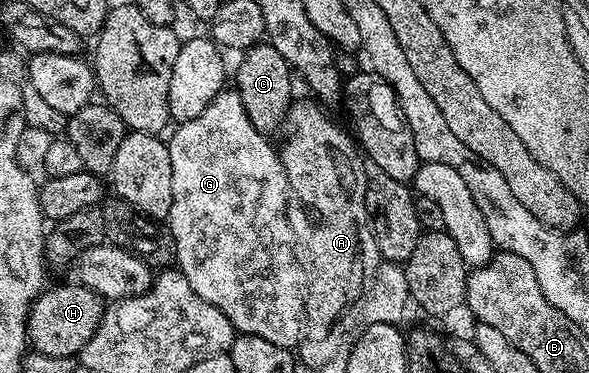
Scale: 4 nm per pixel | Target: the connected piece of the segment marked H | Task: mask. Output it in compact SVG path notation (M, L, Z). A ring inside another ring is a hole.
M77 283L69 284L58 285L55 289L50 289L50 287L43 288L34 304L30 306L28 341L32 346L33 352L52 355L53 357L78 357L83 347L88 343L88 339L92 339L92 335L96 331L104 312L103 298L92 292L88 287Z

